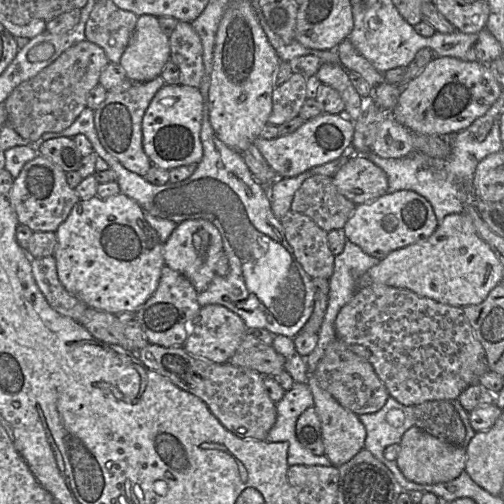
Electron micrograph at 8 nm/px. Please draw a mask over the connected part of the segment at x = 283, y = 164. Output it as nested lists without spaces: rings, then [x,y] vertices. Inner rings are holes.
[[[323,112],[306,120],[303,125],[290,134],[274,139],[257,138],[254,144],[275,171],[277,178],[291,178],[347,153],[352,147],[353,134],[354,122],[345,114]]]

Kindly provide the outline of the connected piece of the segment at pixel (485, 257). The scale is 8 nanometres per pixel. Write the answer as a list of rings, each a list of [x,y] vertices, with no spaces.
[[[465,212],[447,215],[434,233],[421,241],[390,252],[358,278],[357,290],[380,283],[408,289],[439,303],[456,307],[480,304],[503,277],[503,266],[490,246],[477,234],[472,219]]]

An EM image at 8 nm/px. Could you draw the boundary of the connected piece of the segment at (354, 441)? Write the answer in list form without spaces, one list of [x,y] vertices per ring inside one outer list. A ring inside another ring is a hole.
[[[314,373],[309,374],[308,386],[314,398],[313,406],[316,408],[321,421],[324,455],[334,466],[339,467],[348,462],[364,447],[365,426],[357,414],[341,406],[333,396],[319,386]]]

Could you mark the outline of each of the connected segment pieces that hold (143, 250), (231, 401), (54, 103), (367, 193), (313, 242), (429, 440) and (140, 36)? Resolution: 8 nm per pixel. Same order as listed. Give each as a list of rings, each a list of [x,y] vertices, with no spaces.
[[[117,194],[107,198],[80,199],[55,233],[57,244],[53,256],[58,278],[65,289],[87,307],[114,315],[135,312],[157,289],[166,265],[163,243],[147,222],[141,206],[130,197]]]
[[[149,344],[138,350],[136,355],[148,369],[200,398],[230,432],[245,439],[266,440],[276,422],[276,403],[270,399],[263,385],[263,376],[255,370],[194,357],[182,346],[163,347]]]
[[[88,40],[71,46],[51,65],[13,90],[4,103],[8,124],[31,143],[42,142],[45,133],[67,129],[87,107],[88,94],[99,84],[100,74],[109,62],[105,51]]]
[[[361,154],[350,156],[332,180],[338,191],[356,205],[383,196],[388,188],[384,170]]]
[[[289,210],[281,219],[285,238],[304,271],[313,278],[329,279],[335,256],[328,245],[328,232],[308,216]]]
[[[415,425],[411,426],[403,434],[400,447],[400,452],[395,461],[405,478],[409,481],[418,484],[448,482],[457,478],[465,469],[466,447],[444,443]]]
[[[148,14],[139,16],[119,62],[126,78],[138,82],[150,81],[161,74],[169,59],[169,36],[161,30],[158,17]]]

